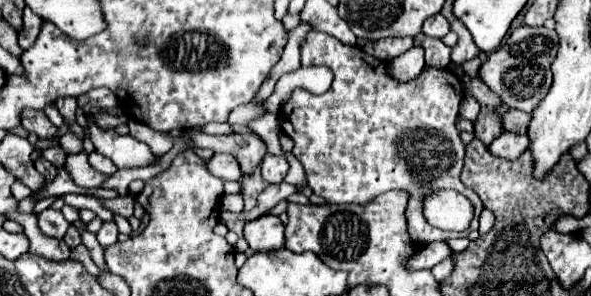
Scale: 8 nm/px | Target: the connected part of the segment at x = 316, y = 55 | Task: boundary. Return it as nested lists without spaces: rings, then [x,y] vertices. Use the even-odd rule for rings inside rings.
[[[311,31],[307,35],[307,41],[301,47],[301,65],[303,67],[325,65],[333,71],[333,85],[327,93],[313,95],[307,91],[293,91],[291,99],[279,111],[279,127],[285,135],[289,135],[295,141],[293,155],[301,161],[307,185],[313,189],[315,195],[323,197],[327,203],[367,203],[391,189],[407,191],[409,203],[405,215],[409,223],[409,235],[419,245],[445,241],[453,237],[467,237],[467,233],[479,227],[479,215],[483,211],[483,203],[479,195],[469,191],[459,179],[465,157],[465,143],[461,141],[457,129],[459,103],[463,99],[463,87],[457,75],[449,73],[447,69],[435,69],[425,65],[419,77],[401,83],[387,73],[387,65],[381,59],[375,59],[363,53],[359,47],[345,45],[339,39],[319,31]],[[441,189],[455,189],[473,201],[475,219],[467,231],[463,233],[441,231],[433,229],[425,221],[423,199]]]

